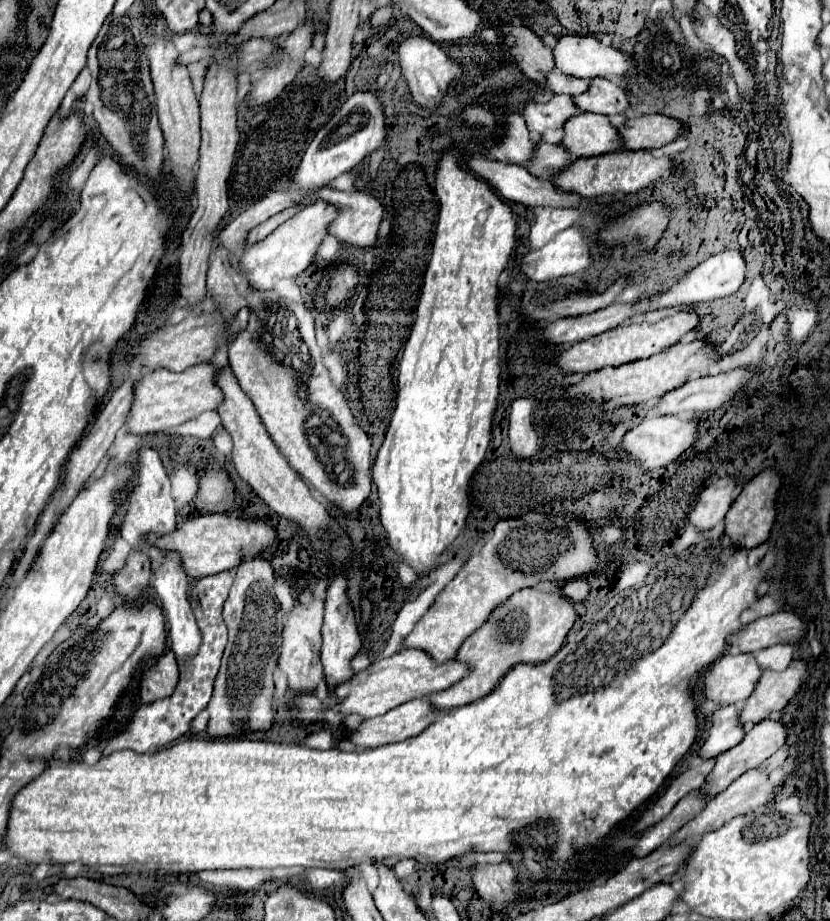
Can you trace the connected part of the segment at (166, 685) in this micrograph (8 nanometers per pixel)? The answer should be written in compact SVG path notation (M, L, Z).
M167 651L157 659L157 663L145 667L141 679L141 701L151 703L163 697L171 697L177 681L179 681L179 667L175 655Z

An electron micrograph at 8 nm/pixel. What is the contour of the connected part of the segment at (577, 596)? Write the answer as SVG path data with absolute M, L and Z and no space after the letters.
M577 579L577 581L571 581L563 587L563 595L573 599L575 603L585 601L589 597L589 593L591 593L591 585L587 579Z

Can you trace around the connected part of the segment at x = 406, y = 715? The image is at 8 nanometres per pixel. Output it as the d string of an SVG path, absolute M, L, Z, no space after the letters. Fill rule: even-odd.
M413 699L387 711L385 715L363 721L357 731L351 731L347 735L347 739L359 749L405 741L419 735L427 725L431 725L435 721L435 715L437 709L429 699Z

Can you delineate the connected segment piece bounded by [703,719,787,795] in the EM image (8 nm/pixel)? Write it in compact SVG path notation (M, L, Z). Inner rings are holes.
M763 719L763 721L759 721L757 725L751 727L751 731L747 731L745 739L739 745L727 749L727 753L721 753L717 757L715 769L709 773L703 789L707 793L713 793L713 795L721 793L735 777L741 777L745 771L749 771L753 767L759 767L765 759L769 759L785 743L785 739L787 739L787 725L781 719Z

